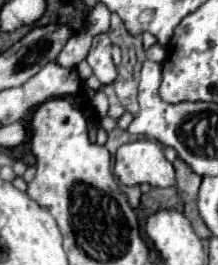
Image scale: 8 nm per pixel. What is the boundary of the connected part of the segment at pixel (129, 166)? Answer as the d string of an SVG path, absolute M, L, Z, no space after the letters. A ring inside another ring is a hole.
M140 139L140 141L134 141L134 143L122 145L116 153L116 159L114 159L114 173L116 173L116 177L120 179L122 185L148 183L152 187L172 187L176 183L172 163L164 157L162 147L156 141L150 141L150 139Z

